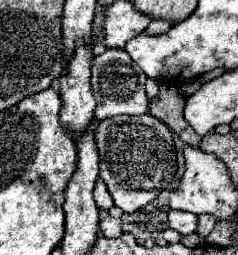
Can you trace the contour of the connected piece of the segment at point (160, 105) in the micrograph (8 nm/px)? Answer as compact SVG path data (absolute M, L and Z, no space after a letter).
M160 85L160 95L150 103L150 115L158 117L164 125L170 127L184 143L188 145L200 145L202 137L186 123L184 115L184 97L180 97L178 89L174 85Z

